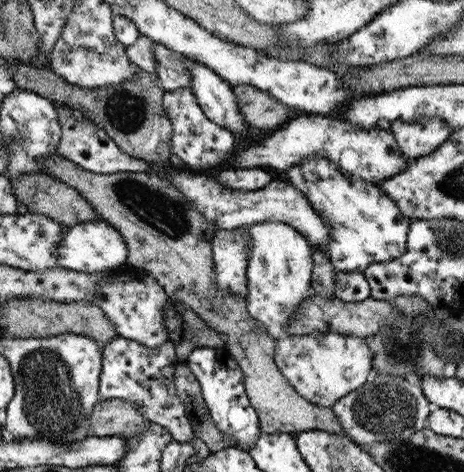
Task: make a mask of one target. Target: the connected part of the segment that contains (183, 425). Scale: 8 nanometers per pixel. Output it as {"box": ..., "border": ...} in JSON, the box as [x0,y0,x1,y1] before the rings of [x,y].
{"box":[99,334,195,442],"border":[[[168,334],[165,343],[158,348],[146,348],[135,340],[117,336],[102,348],[102,352],[99,396],[104,400],[122,398],[132,401],[152,423],[167,428],[175,440],[190,442],[195,434],[192,432],[184,405],[176,396],[176,389],[171,389],[178,358]]]}

